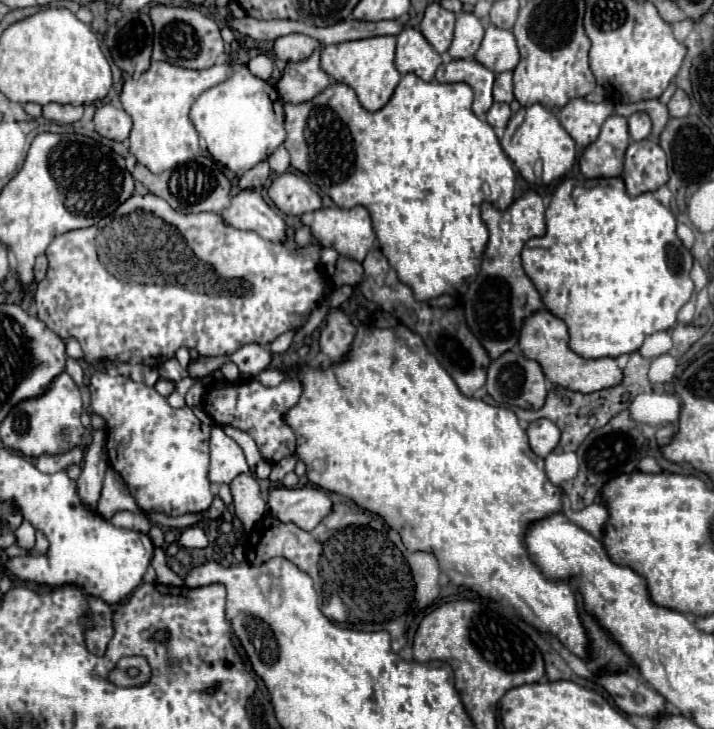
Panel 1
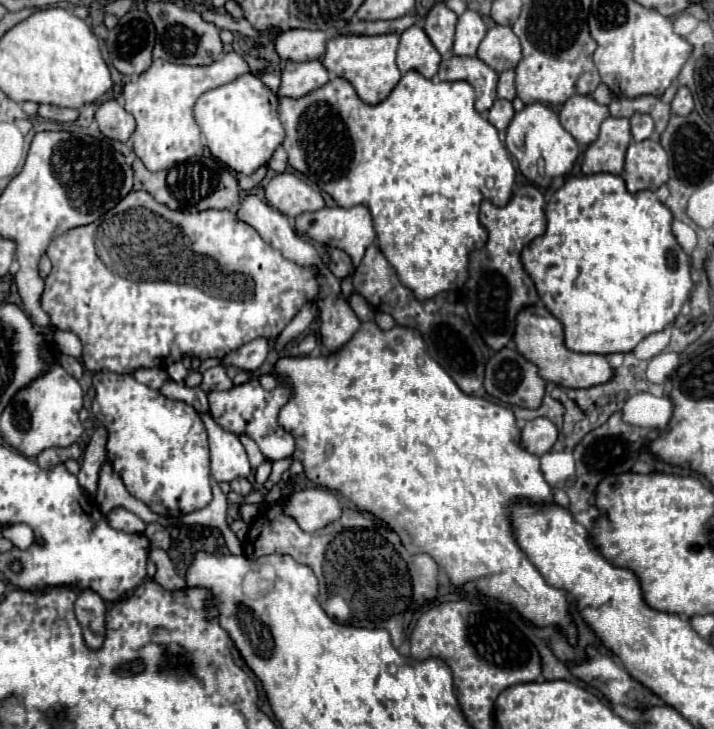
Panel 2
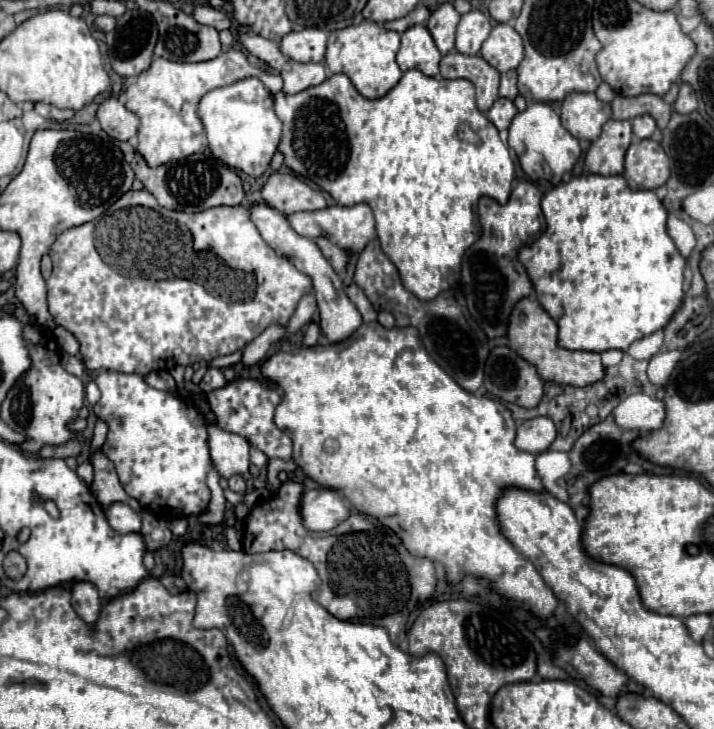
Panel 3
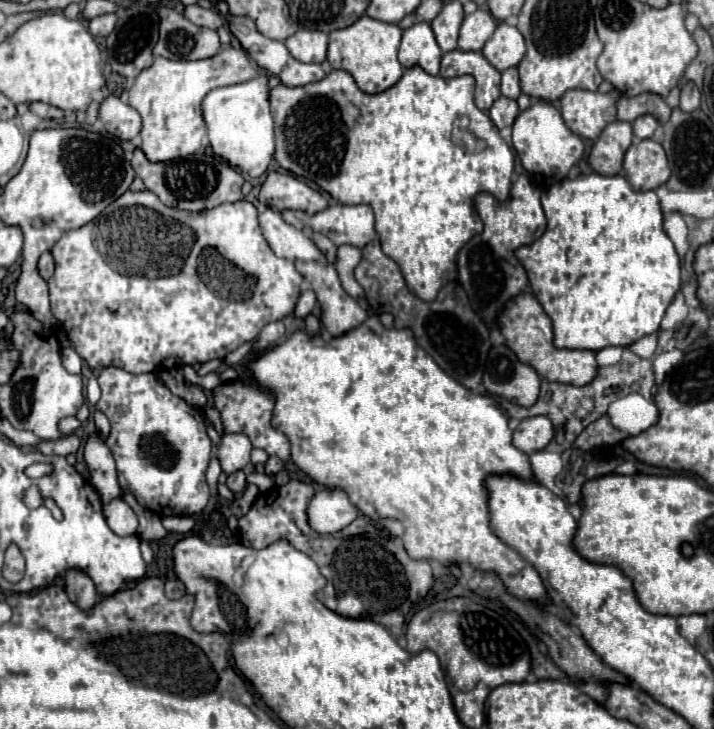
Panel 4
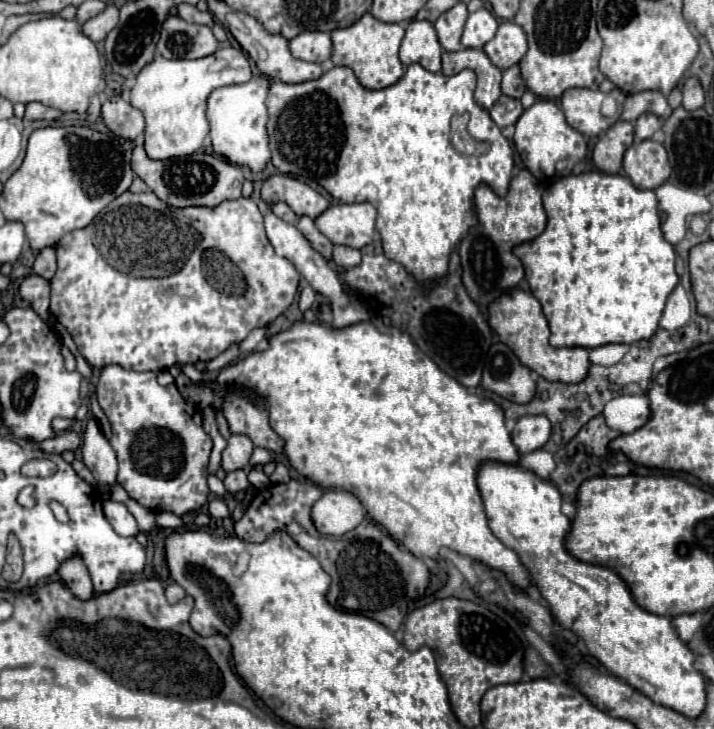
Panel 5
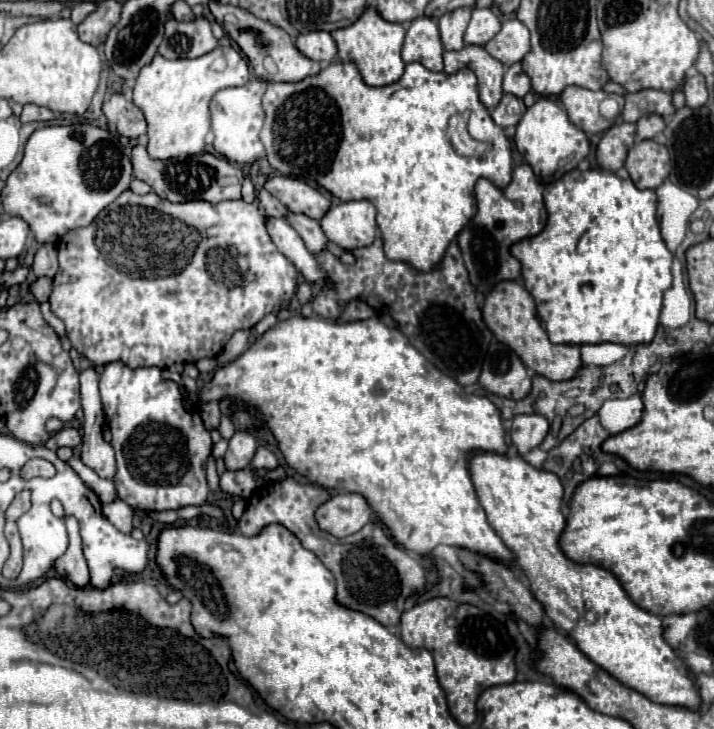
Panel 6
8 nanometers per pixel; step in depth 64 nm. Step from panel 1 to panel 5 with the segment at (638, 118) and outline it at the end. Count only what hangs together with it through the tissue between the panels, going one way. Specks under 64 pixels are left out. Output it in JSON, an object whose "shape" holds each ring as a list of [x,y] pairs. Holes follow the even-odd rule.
{"shape":[[[642,114],[636,124],[634,124],[634,134],[636,138],[640,140],[646,140],[646,138],[652,138],[652,134],[662,126],[660,118],[654,116],[654,114]]]}

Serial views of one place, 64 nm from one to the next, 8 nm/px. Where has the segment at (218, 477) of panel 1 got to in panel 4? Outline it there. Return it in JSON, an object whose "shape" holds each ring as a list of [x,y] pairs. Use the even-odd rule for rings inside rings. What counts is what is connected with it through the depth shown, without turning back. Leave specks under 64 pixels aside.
{"shape":[[[224,432],[220,436],[218,446],[214,446],[214,456],[220,462],[222,472],[232,474],[232,472],[244,470],[248,466],[250,450],[252,450],[252,444],[244,434],[228,434],[228,432]]]}

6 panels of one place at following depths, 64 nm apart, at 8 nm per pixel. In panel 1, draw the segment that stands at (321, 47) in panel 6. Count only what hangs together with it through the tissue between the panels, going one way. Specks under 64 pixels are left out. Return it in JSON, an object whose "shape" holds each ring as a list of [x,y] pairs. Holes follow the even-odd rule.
{"shape":[[[288,34],[274,42],[274,54],[284,62],[302,62],[320,42],[306,34]]]}

